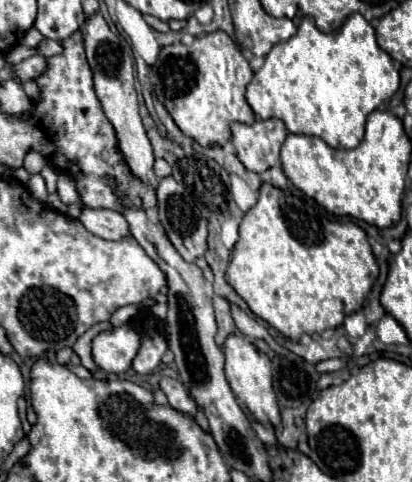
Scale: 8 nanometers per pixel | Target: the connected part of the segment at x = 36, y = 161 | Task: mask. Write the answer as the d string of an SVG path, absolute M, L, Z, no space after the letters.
M29 152L29 154L25 156L23 168L25 168L29 174L39 174L45 164L47 164L47 160L45 160L39 152Z

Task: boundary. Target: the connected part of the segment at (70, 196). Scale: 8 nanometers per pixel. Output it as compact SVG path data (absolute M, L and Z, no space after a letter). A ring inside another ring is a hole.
M61 174L61 176L59 176L59 180L57 180L57 194L59 194L61 202L63 202L63 204L67 204L67 206L69 206L69 204L79 202L77 188L75 188L73 180L69 180L69 176L65 176L65 174Z

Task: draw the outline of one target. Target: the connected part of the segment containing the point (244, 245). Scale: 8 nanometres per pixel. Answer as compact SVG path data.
M263 184L261 186L257 204L243 216L243 222L239 226L239 242L233 248L233 260L231 260L229 268L227 268L227 280L229 280L229 284L249 304L251 312L255 316L263 318L269 326L273 326L275 330L279 330L283 336L287 336L291 340L299 340L303 334L309 334L311 336L311 334L323 334L325 330L339 328L343 324L345 316L353 314L353 312L359 312L363 308L363 302L365 302L367 294L371 292L371 286L377 280L377 276L379 276L379 266L377 266L377 260L375 260L375 256L371 252L371 246L367 242L367 234L357 224L353 224L353 222L339 224L339 222L327 218L327 212L321 206L317 206L313 200L307 198L307 204L305 204L303 200L295 198L293 194L285 194L283 190L279 190L279 188L271 186L271 184Z

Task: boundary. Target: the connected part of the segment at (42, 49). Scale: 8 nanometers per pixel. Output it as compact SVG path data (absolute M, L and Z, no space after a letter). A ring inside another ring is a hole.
M45 38L43 42L39 42L39 44L35 46L35 50L37 50L39 56L55 56L57 52L61 52L61 46L59 46L55 40Z

